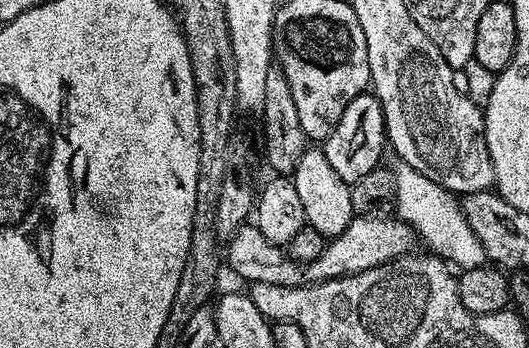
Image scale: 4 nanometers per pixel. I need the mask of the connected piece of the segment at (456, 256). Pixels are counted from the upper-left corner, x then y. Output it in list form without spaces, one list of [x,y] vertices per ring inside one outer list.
[[[405,164],[394,166],[392,171],[394,173],[394,205],[397,217],[414,229],[421,245],[422,242],[426,245],[423,247],[447,263],[453,264],[459,271],[471,270],[487,261],[484,248],[480,244],[476,232],[472,232],[462,211],[462,203],[455,195],[451,194],[449,190],[445,190],[440,184],[428,180],[428,176],[416,172]]]

